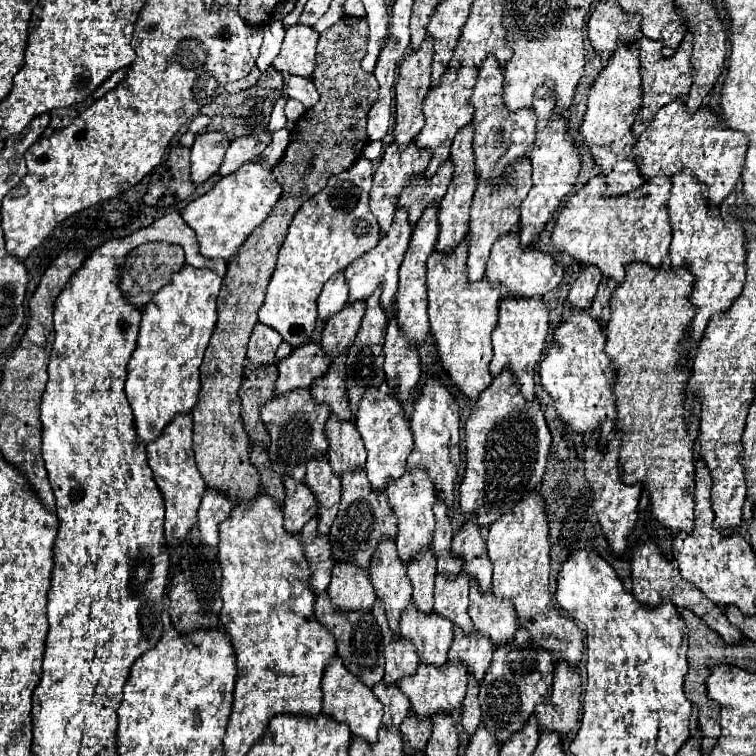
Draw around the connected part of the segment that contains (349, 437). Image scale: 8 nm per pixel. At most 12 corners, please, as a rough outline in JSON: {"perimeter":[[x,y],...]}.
{"perimeter":[[329,416],[327,458],[337,476],[365,468],[353,422]]}

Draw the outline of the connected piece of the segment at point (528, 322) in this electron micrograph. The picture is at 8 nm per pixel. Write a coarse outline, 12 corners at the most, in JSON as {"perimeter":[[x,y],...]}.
{"perimeter":[[541,296],[501,298],[493,376],[509,366],[533,402],[535,364],[547,348]]}

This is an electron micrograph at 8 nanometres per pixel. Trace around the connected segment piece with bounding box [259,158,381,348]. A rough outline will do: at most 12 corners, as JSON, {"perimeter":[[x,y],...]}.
{"perimeter":[[359,158],[297,210],[259,308],[293,348],[381,238]]}

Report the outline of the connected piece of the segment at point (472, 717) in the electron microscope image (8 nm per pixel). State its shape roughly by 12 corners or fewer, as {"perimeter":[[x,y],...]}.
{"perimeter":[[469,676],[467,696],[461,708],[461,724],[473,736],[481,708],[477,702],[479,684]]}

